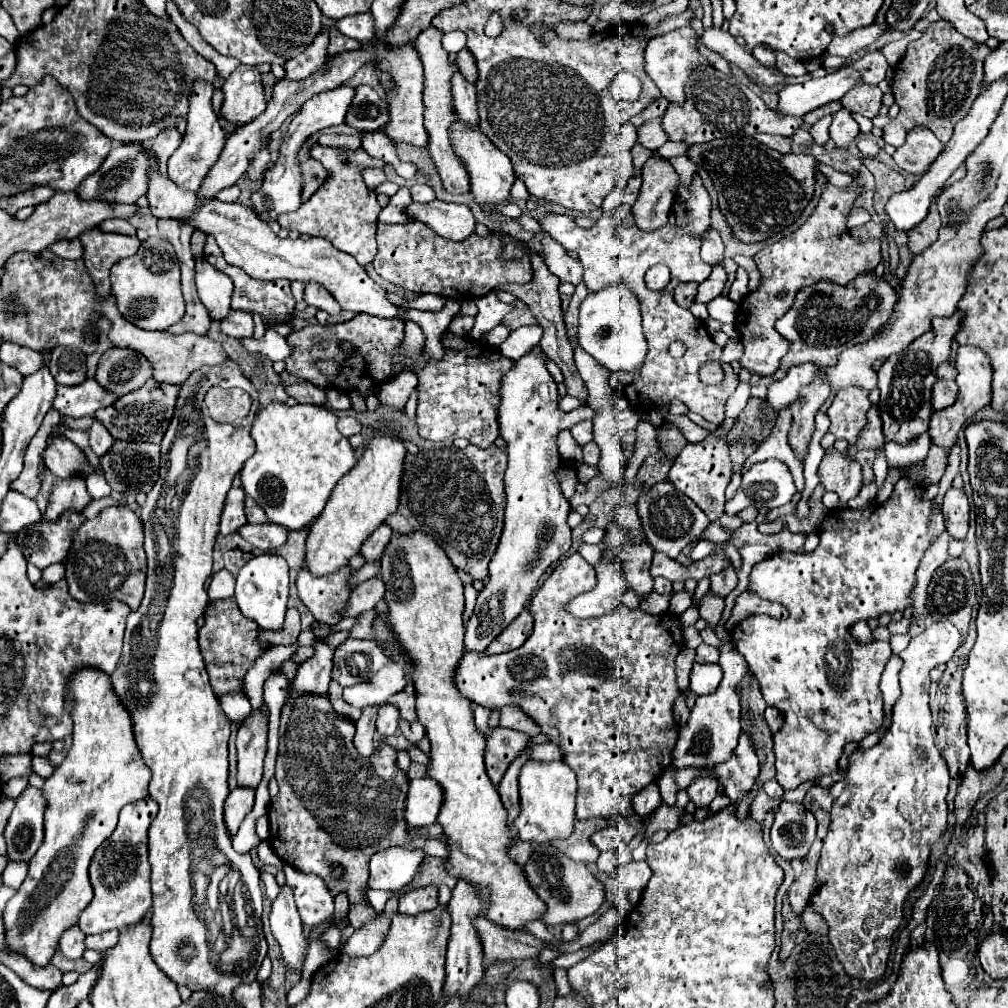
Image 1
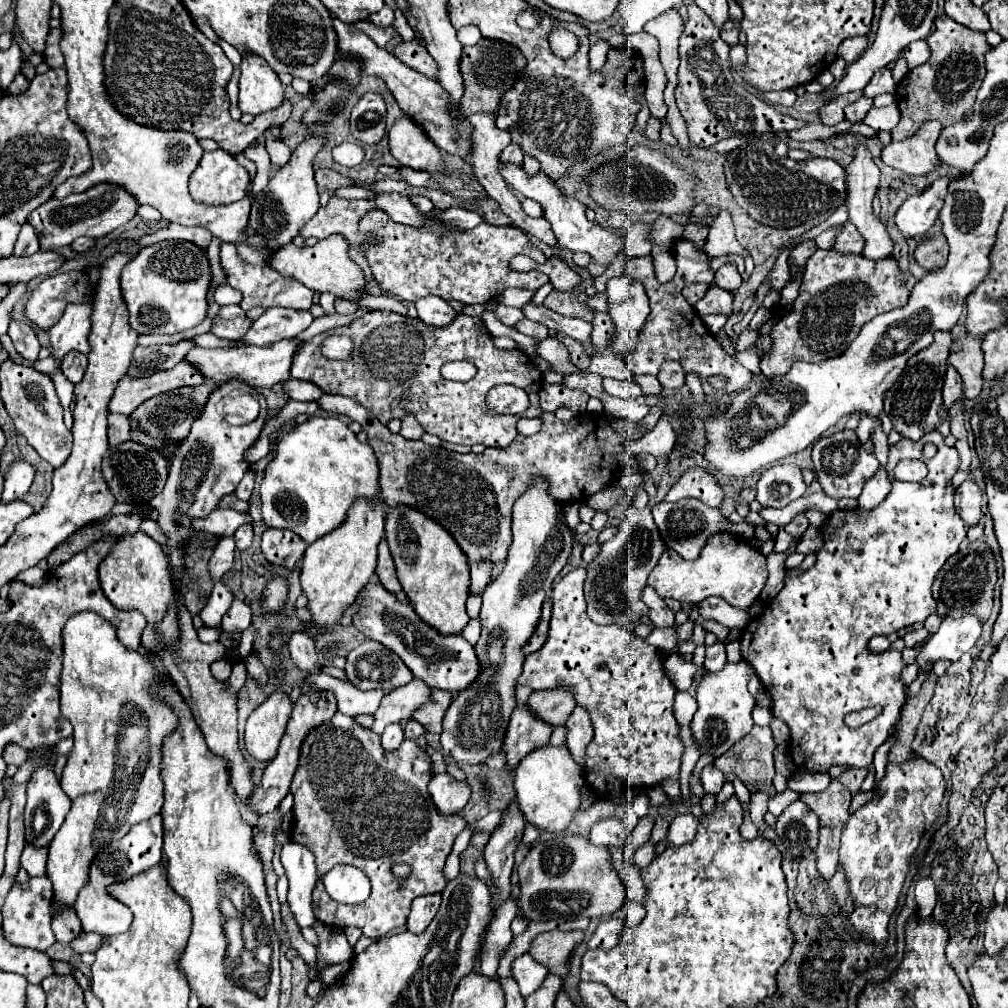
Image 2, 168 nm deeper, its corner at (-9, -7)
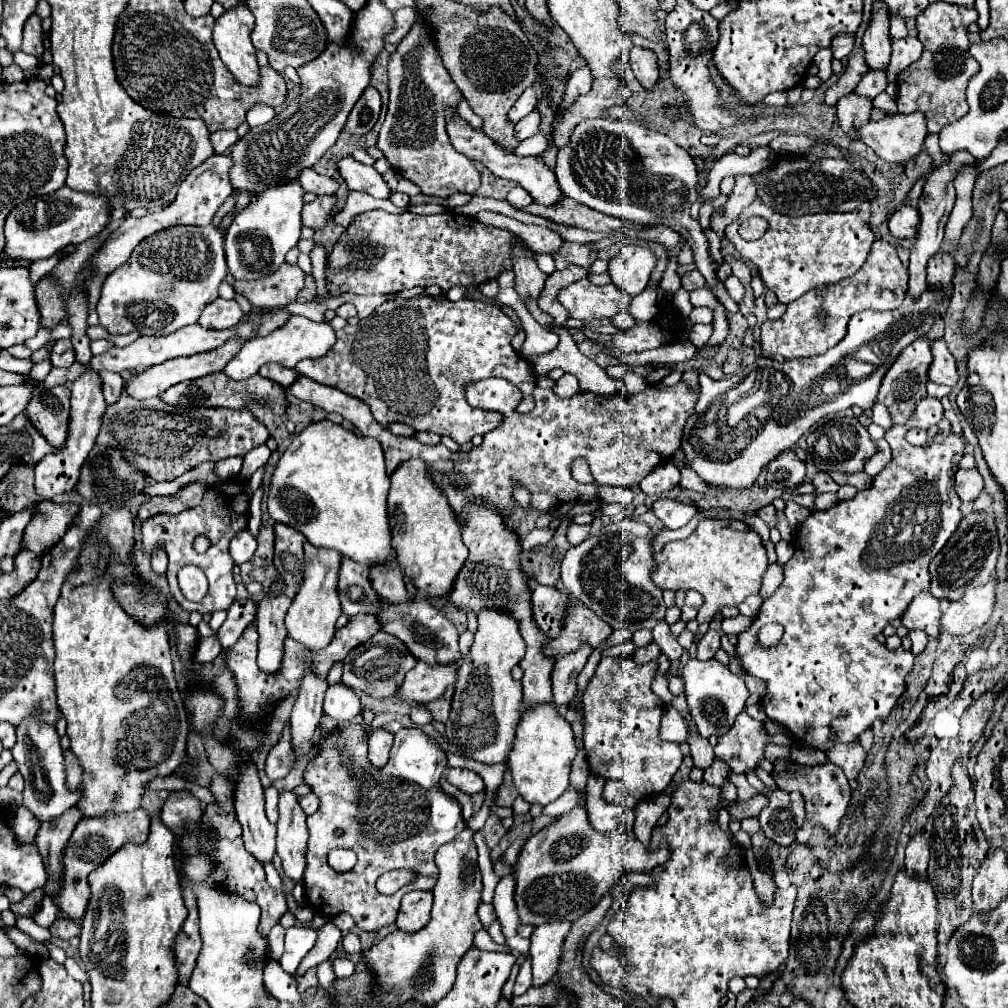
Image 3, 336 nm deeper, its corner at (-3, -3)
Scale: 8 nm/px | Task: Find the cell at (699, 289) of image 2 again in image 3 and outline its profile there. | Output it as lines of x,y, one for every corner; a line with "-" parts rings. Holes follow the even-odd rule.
689,270
687,274
681,276
681,286
691,292
691,290
697,290
701,286
705,286
705,280
701,280
701,274
697,270

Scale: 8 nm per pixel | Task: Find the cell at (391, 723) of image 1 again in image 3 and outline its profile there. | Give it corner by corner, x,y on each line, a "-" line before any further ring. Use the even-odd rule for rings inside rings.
373,730
369,736
369,762
375,768
383,768
389,760
389,750
393,746
393,734
389,730

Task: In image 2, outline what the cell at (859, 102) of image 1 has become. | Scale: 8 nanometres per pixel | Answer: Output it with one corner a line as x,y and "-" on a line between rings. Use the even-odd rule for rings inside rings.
883,70
883,72
877,72
873,78
871,78
871,84
867,84
867,88
863,90
863,96
867,98
875,98
879,94
887,94
887,92
895,92
897,84
893,82
891,78
891,70

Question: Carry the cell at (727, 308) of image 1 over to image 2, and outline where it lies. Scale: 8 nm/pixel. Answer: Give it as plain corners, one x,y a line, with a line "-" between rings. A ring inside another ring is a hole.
709,314
709,316
703,316
703,322
707,324
707,328
709,328
713,334
717,334
717,332
725,326
727,316
725,316
725,314

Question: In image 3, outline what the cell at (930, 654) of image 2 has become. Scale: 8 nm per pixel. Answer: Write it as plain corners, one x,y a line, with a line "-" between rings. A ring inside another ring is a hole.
995,574
989,578
987,584
969,588
969,592
961,600
951,602
947,612
941,616
941,628
951,636
959,636
969,634
977,626
983,626
991,618
991,610
995,604
995,588

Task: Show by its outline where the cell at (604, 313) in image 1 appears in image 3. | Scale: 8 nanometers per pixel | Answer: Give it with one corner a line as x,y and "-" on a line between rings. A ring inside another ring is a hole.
627,244
619,254
609,260
607,274
629,296
637,296
645,290
649,276
657,264
657,256
649,246

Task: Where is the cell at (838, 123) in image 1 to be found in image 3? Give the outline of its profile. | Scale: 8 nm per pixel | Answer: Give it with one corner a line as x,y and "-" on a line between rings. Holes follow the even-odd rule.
869,70
865,74
865,78
861,80
861,84
855,88
855,92
861,92
861,96
869,96
875,98
877,94
881,94
887,88
887,70

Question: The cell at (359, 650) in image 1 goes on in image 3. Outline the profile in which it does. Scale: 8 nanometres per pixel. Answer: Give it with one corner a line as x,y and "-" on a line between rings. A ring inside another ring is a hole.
383,630
377,632
377,636
373,636
373,640
367,640
365,644
361,644
363,648
353,656
347,656
343,660
343,676
341,682
353,690
365,692
367,696
373,698
393,698
397,694
397,688
401,686
405,674
417,664
417,658
405,648
405,644
395,638
393,634
387,634

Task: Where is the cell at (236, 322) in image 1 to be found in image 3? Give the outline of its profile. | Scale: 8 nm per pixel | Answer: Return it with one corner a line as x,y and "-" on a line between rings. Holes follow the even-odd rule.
217,298
215,302
207,304
199,324
203,328
213,328
213,330
225,330
225,328
233,328
243,320
243,312
239,308
239,304
235,300
223,300

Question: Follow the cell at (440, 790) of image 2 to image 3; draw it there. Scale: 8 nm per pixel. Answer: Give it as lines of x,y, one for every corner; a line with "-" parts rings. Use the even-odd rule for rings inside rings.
449,768
445,772
445,778
457,786
459,790
467,792
467,794
477,794
477,792
483,792
485,790
485,784
481,780
481,776
473,770
467,770
467,768

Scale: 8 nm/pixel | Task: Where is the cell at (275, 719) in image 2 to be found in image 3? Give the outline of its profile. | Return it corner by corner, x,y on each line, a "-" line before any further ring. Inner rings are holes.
269,592
259,602
257,620
255,620
259,636
261,636
257,664
267,674
277,672
277,668
281,666
283,640
287,636
285,614
287,614
291,602
293,602
293,598
289,598
287,594
271,596

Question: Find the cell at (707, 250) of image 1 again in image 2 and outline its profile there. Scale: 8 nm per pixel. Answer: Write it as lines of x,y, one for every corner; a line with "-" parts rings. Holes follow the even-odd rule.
725,264
725,266
721,266
721,268
715,272
715,284
733,292
733,290
739,288
741,276
739,276
739,272
737,272
737,268
735,268
733,264

